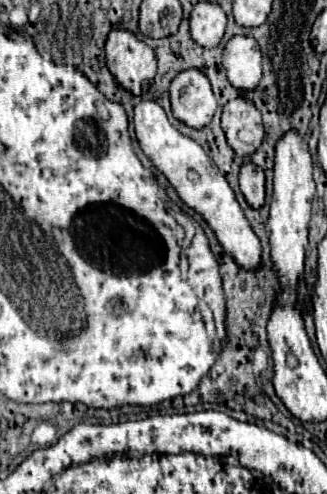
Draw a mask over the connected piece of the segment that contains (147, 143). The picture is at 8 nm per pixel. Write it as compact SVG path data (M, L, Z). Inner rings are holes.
M141 100L135 106L135 136L139 140L141 150L151 158L151 162L167 176L167 180L175 186L179 198L197 210L205 222L213 228L219 244L227 254L235 258L243 268L259 268L261 266L261 244L253 234L233 188L225 180L223 172L217 164L205 154L205 150L187 134L181 134L167 118L165 110L153 100Z

